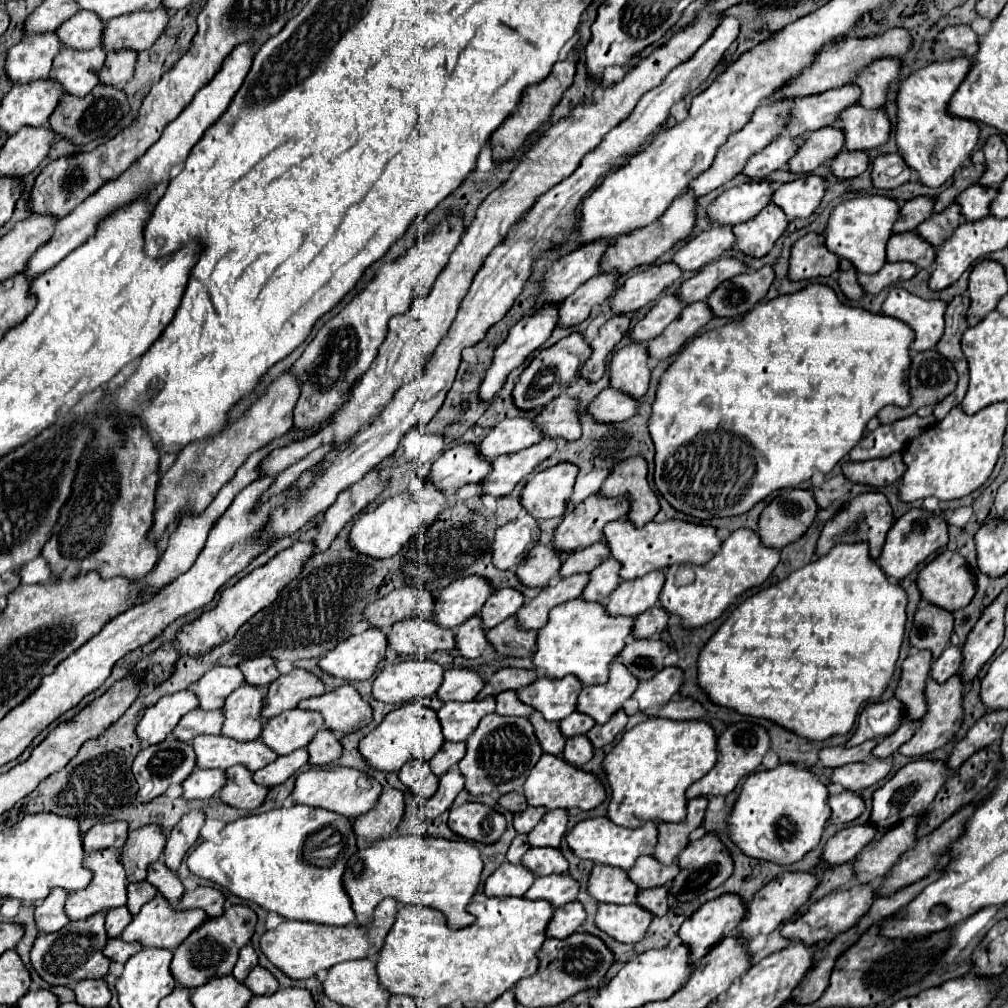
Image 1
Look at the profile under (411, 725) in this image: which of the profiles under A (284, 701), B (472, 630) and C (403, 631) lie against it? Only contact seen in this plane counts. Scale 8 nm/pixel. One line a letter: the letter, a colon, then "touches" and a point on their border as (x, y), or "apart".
A: apart
B: apart
C: apart

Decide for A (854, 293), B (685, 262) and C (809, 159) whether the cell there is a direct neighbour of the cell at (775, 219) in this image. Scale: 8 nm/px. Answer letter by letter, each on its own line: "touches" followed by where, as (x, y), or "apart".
A: apart
B: touches (736, 236)
C: apart

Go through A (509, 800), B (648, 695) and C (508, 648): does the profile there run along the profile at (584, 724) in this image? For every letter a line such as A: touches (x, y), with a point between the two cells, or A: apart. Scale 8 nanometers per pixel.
A: apart
B: apart
C: apart

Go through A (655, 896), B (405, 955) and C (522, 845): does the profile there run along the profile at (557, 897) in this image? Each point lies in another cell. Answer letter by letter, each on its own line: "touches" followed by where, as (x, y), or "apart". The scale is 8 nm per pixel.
A: apart
B: touches (540, 899)
C: apart

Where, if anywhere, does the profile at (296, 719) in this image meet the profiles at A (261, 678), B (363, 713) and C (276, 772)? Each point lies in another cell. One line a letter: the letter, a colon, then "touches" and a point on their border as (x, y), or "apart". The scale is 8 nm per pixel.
A: apart
B: touches (316, 710)
C: touches (293, 751)

